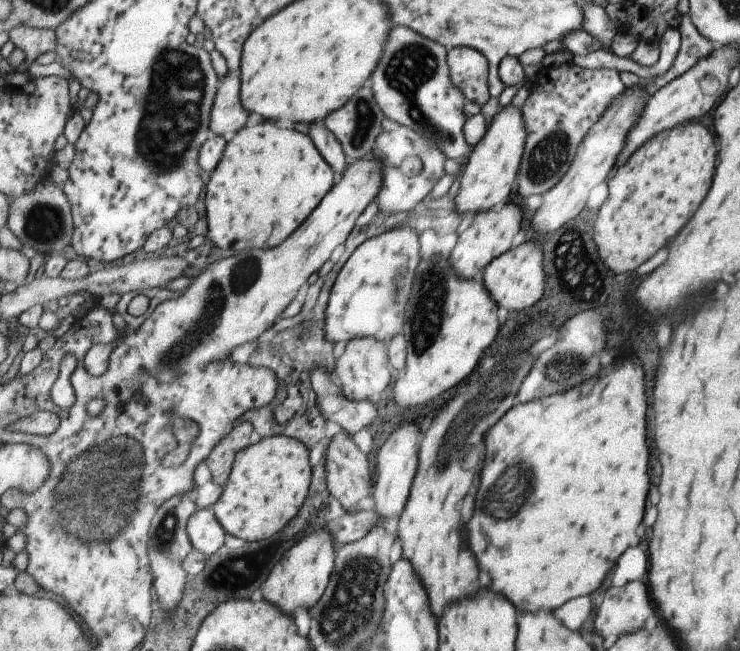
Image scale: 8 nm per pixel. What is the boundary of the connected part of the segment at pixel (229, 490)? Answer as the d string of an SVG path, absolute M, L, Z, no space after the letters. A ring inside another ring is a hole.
M287 435L261 438L258 443L244 448L237 454L228 484L212 508L217 520L225 527L228 534L245 541L269 540L269 537L277 536L287 526L287 522L301 512L303 502L306 501L312 488L312 482L311 450L304 442Z

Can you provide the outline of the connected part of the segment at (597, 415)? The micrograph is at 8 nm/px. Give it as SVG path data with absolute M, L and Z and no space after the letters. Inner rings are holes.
M627 358L619 362L613 370L601 370L597 378L585 380L579 386L573 386L569 390L527 404L519 403L509 410L505 418L493 428L493 434L489 434L487 450L493 450L493 458L487 460L483 476L481 476L483 482L481 482L481 498L477 498L477 518L469 522L471 546L473 546L473 552L477 554L477 560L481 562L481 568L487 568L487 572L491 574L493 590L505 594L517 608L527 610L529 606L535 606L535 610L541 610L541 608L557 610L577 596L593 594L597 588L601 588L607 574L617 566L617 560L625 554L625 550L641 544L637 530L643 522L647 496L651 492L651 476L649 476L651 450L647 442L647 410L649 410L647 404L649 402L647 402L645 392L647 392L647 386L645 386L645 372L643 372L641 360Z

